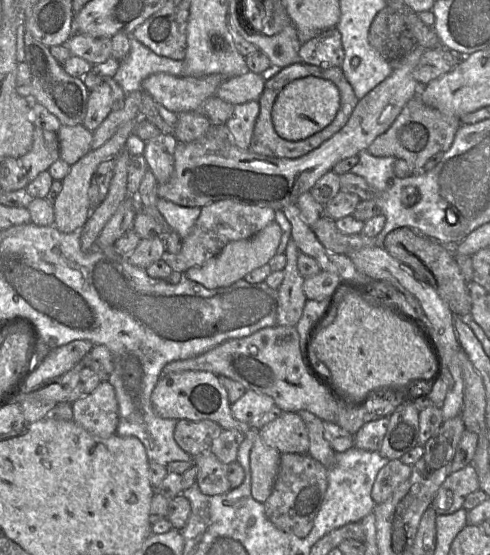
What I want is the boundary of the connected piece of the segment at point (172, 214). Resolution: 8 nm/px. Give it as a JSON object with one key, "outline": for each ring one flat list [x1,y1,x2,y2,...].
{"outline":[[159,198,156,208,163,216,171,230,177,232,182,239,185,239,193,229,200,213,200,207,184,207]]}

